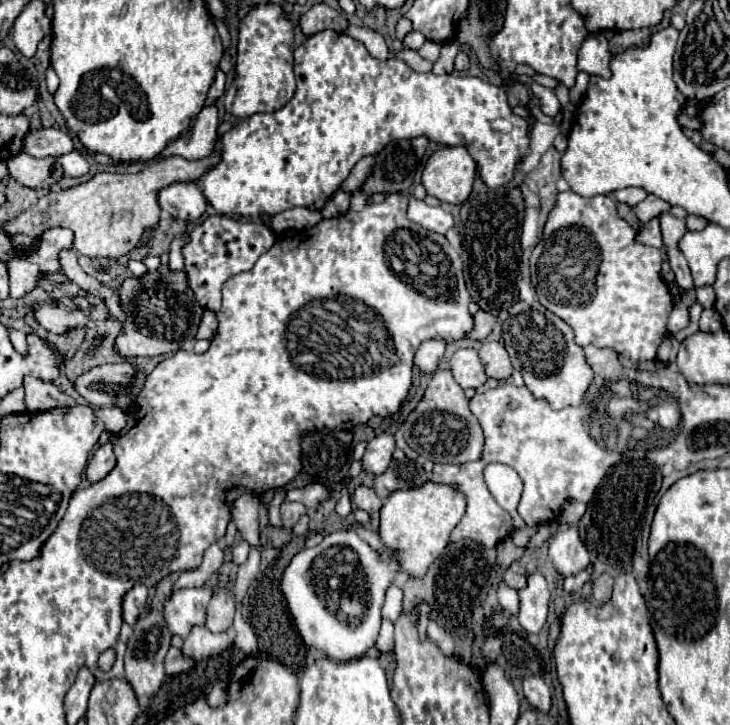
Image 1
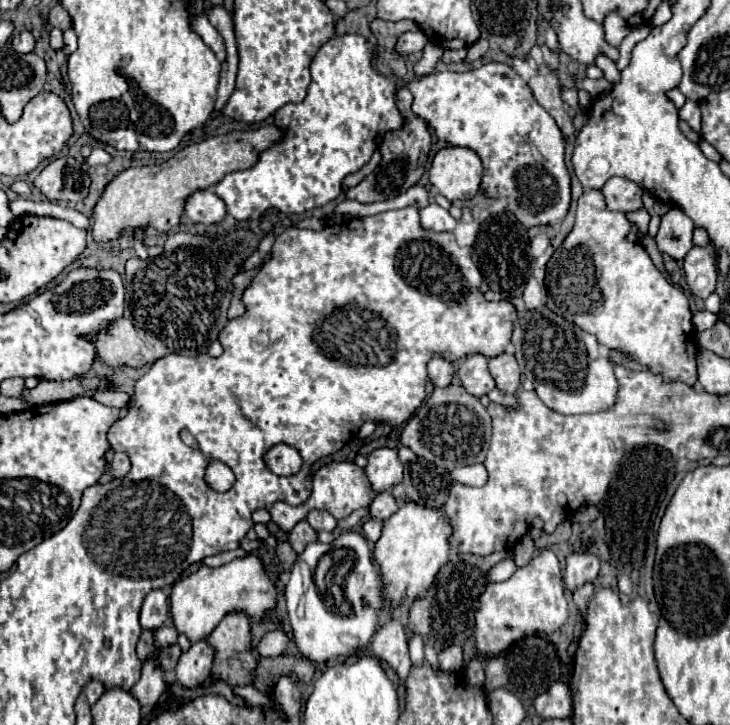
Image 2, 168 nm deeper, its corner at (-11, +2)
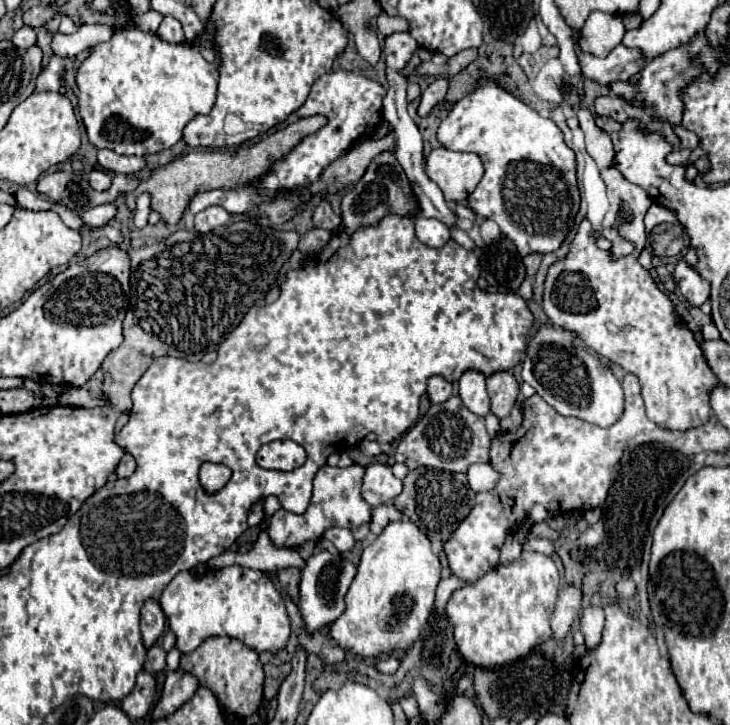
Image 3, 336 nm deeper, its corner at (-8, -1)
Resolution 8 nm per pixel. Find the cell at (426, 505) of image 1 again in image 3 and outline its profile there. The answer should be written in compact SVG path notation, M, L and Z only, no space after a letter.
M413 521L389 523L383 529L383 533L369 547L365 547L361 561L359 561L357 575L345 595L347 609L329 627L331 639L337 645L347 647L361 657L379 657L393 649L407 649L419 637L423 625L429 619L439 579L441 579L441 565L439 565L439 557L433 555L433 551L431 551L429 537Z

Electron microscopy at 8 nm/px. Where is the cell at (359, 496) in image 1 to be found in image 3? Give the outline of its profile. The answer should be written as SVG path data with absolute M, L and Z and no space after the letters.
M381 503L381 505L377 505L371 511L371 523L369 523L369 527L371 527L371 531L375 535L379 535L385 529L387 523L397 521L397 519L401 519L401 513L395 509L395 505L383 505Z

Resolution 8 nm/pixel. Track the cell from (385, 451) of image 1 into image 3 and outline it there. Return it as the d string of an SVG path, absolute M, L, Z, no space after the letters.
M371 463L367 467L365 479L363 479L363 499L377 507L381 503L393 503L393 499L401 493L403 481L397 479L389 465Z

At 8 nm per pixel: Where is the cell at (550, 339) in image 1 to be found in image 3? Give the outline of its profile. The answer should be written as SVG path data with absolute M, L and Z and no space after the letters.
M539 325L527 341L525 357L521 361L521 377L557 413L595 423L599 427L609 427L623 413L623 387L599 357L575 347L573 337L577 337L573 331L567 333L561 327Z

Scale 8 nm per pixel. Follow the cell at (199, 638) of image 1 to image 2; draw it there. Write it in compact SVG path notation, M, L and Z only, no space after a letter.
M200 640L190 646L186 654L180 656L176 666L176 682L184 688L198 688L208 676L212 668L214 652L208 648L206 640Z

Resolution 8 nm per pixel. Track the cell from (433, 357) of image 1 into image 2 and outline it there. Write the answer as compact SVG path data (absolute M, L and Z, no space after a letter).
M434 358L428 362L428 376L430 380L434 382L434 386L438 388L446 388L450 386L452 382L452 376L454 376L454 368L448 360L442 360L442 358Z

